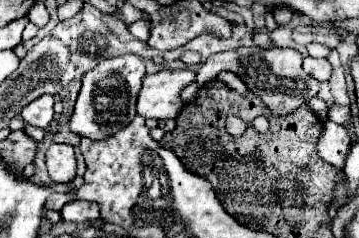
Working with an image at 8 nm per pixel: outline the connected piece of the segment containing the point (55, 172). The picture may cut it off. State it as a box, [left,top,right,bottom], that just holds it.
[47,144,75,182]

